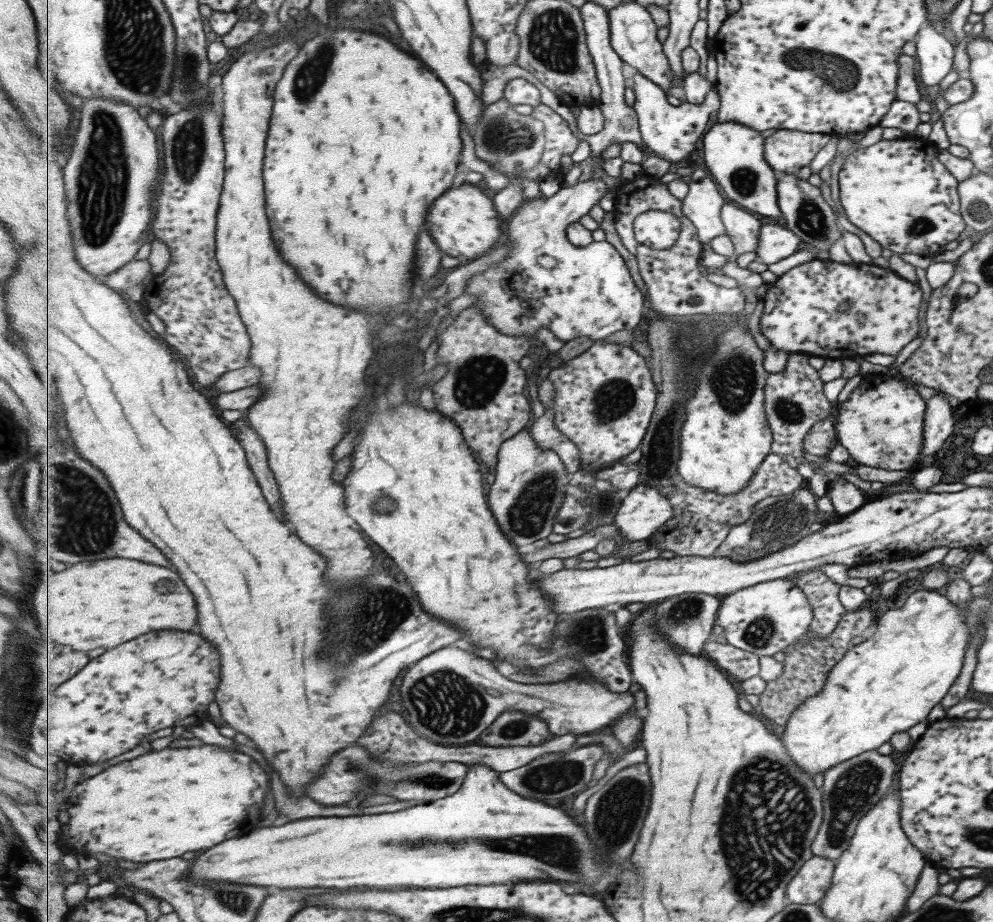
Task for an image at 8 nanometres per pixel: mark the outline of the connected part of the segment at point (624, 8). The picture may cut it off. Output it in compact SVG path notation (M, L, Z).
M635 1L620 4L609 9L612 24L611 40L617 54L639 73L656 82L664 91L669 92L674 84L674 72L665 54L664 43L657 40L657 23L646 6Z

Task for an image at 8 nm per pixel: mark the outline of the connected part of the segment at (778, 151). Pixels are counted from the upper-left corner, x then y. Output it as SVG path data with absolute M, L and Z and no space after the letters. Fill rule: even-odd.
M777 130L766 138L765 156L778 173L796 174L799 168L809 164L821 146L828 144L829 139L827 134Z

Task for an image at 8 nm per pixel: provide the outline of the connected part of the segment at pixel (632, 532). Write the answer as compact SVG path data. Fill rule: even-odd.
M638 483L631 492L624 495L614 523L622 530L626 544L629 544L635 540L648 540L674 516L674 506L668 494L661 494L657 487Z

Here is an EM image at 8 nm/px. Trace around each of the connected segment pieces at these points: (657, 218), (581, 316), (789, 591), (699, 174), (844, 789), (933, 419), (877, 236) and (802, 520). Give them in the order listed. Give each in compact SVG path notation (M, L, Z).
M652 210L634 222L636 237L652 249L667 250L676 245L682 231L682 220L672 212Z
M591 179L572 187L564 186L551 197L540 196L526 200L507 221L504 242L512 242L511 251L498 267L491 266L483 273L473 276L465 289L465 293L478 296L473 306L481 307L495 328L499 328L507 336L528 337L533 337L537 330L546 328L555 338L567 343L583 336L589 336L595 342L603 341L619 330L629 331L637 326L643 327L646 322L643 300L646 296L632 277L624 255L613 243L578 247L568 239L568 226L587 216L589 210L593 210L593 206L609 191L610 186L605 179Z
M787 578L762 582L760 585L727 595L718 614L717 624L724 629L723 635L729 644L760 656L775 656L777 652L786 652L787 648L795 645L804 636L812 622L812 617L812 606L808 602L805 591L797 586L794 578Z
M702 167L695 168L690 176L689 194L682 200L684 215L697 227L701 242L705 244L717 236L728 234L722 219L725 198L713 177Z
M872 750L848 758L847 761L831 768L829 774L823 774L821 790L825 794L825 822L821 822L821 834L817 834L817 842L813 842L812 856L836 860L848 847L857 822L890 791L889 786L895 770L897 766L889 755L885 756Z
M943 394L931 396L924 404L923 444L915 468L930 460L933 454L941 448L943 440L953 430L953 416L951 415L953 409L949 407L947 400L943 400Z
M911 136L902 137L892 140L881 139L879 142L875 142L873 146L867 146L867 148L859 148L855 150L851 156L847 156L845 164L840 167L838 171L838 201L839 206L843 208L843 212L847 217L847 220L859 228L861 232L865 232L869 238L873 238L881 248L887 248L894 254L920 254L933 257L942 251L941 246L945 246L947 242L955 240L961 231L964 229L964 222L960 215L960 204L957 194L956 186L958 182L955 177L938 161L938 149L925 138L913 138Z
M806 486L796 490L792 497L779 500L771 505L757 509L752 517L743 524L734 526L724 544L716 550L715 556L729 557L737 562L751 562L759 557L779 552L798 543L810 533L809 526L818 521L816 518L816 498Z

